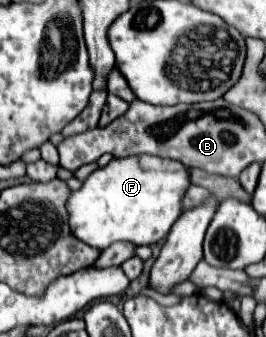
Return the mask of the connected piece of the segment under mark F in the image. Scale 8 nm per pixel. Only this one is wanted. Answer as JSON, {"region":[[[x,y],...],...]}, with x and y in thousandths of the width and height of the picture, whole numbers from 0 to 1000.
{"region":[[[568,457],[425,469],[402,493],[365,499],[312,546],[305,564],[274,570],[259,588],[259,671],[267,688],[320,724],[395,742],[410,724],[447,712],[485,712],[515,730],[583,724],[620,706],[688,629],[688,582],[718,552],[718,499],[635,469],[598,469]]]}

